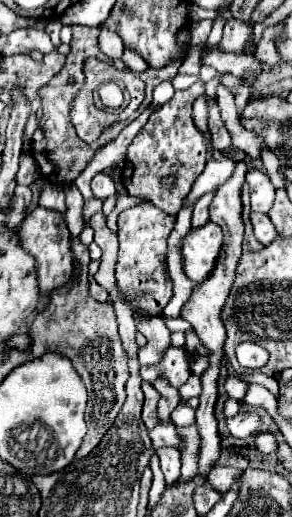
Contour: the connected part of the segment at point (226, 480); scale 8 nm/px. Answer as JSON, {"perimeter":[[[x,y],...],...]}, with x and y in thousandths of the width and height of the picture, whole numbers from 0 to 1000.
{"perimeter":[[[736,901],[723,905],[716,921],[709,921],[709,932],[723,936],[729,948],[743,952],[777,952],[784,940],[798,936],[798,928],[818,921],[825,913],[805,909],[805,905],[784,905],[784,901]]]}

